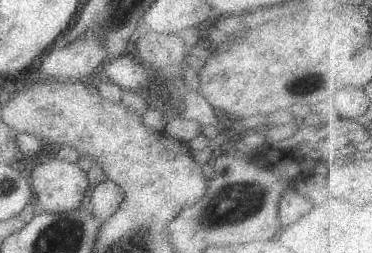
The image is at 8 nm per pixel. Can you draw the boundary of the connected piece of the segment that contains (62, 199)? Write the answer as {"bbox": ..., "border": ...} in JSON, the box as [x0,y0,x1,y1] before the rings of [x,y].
{"bbox":[28,153,88,213],"border":[[[52,153],[47,162],[28,172],[33,198],[38,198],[41,211],[63,213],[80,208],[88,187],[86,173],[64,158]]]}

